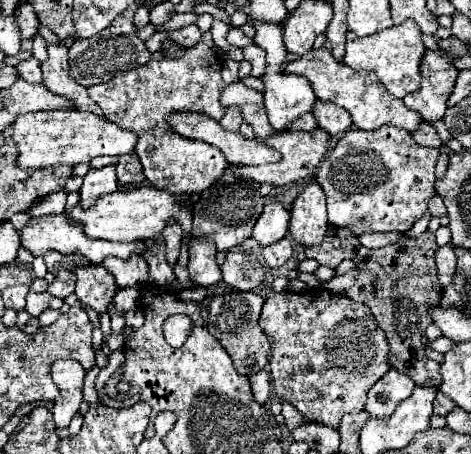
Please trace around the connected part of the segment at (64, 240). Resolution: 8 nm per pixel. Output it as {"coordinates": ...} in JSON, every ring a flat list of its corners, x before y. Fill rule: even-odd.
{"coordinates":[[66,212,62,214,48,214,48,216,38,216,32,218,26,228,20,232,20,240,22,246,26,250,30,250,34,256,44,256,48,250,56,250,60,254,82,254,90,264,102,264,104,258,108,256,116,256,122,260,128,260,132,254,142,256,146,250,146,244,142,240,136,242,128,242,128,244,112,244,108,240,96,240,96,238,88,238,84,234,84,226,74,222,70,216,66,216]]}

